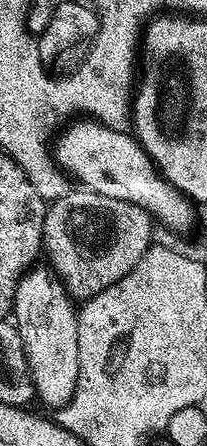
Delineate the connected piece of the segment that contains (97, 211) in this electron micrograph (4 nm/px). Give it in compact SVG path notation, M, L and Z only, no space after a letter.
M68 190L64 196L47 204L43 223L43 246L45 256L51 259L50 267L63 281L72 300L82 302L93 299L101 294L101 290L109 290L109 286L121 282L121 278L125 278L125 274L129 274L129 270L133 270L133 266L141 262L141 254L145 254L145 250L153 243L153 217L133 202L121 202L121 198L105 198L105 194L96 192L78 191Z

